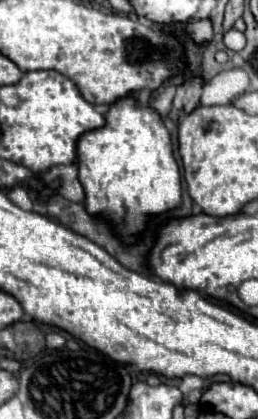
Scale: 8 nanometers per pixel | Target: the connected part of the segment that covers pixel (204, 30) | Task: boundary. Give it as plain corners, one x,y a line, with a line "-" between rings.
200,19
194,23
188,23
186,29
192,33
192,39
198,43
206,43
212,39
212,25
208,19

